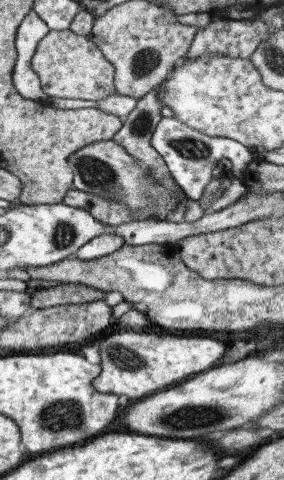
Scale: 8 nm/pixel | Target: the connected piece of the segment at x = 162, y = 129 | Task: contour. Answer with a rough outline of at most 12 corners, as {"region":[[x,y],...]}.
{"region":[[161,117],[150,145],[188,200],[197,200],[220,159],[240,176],[255,154]]}

